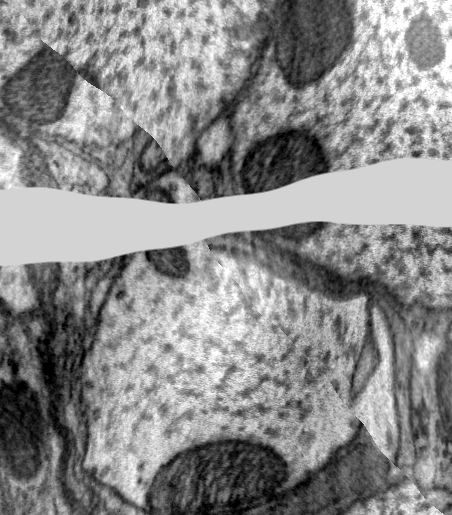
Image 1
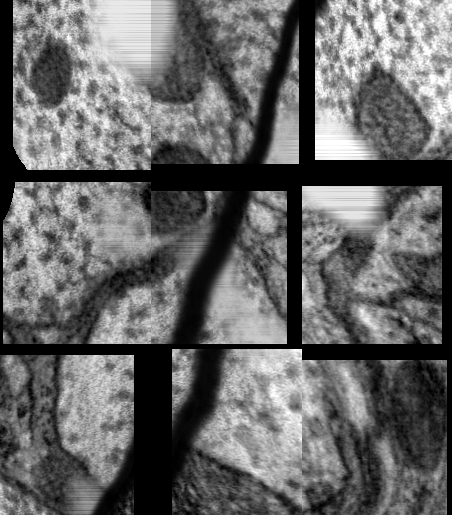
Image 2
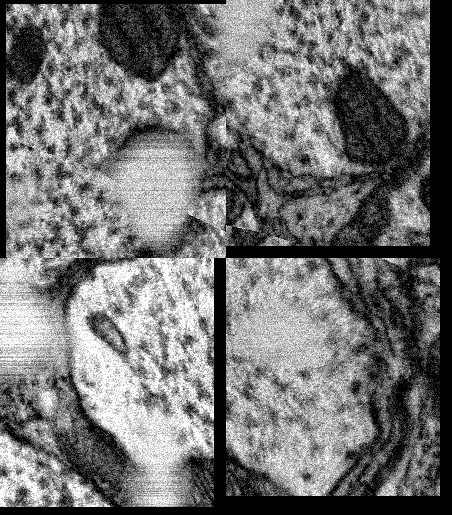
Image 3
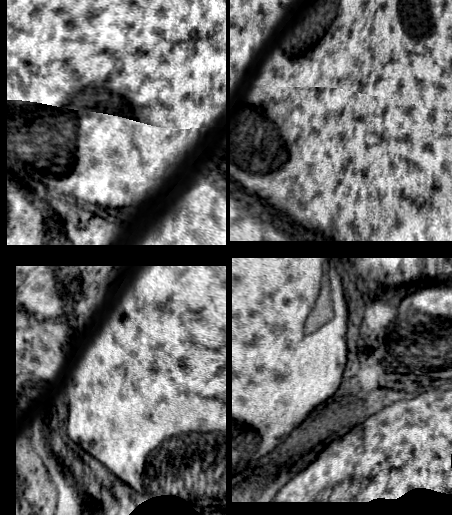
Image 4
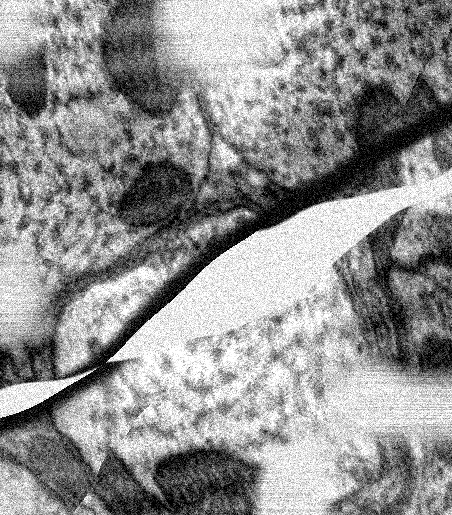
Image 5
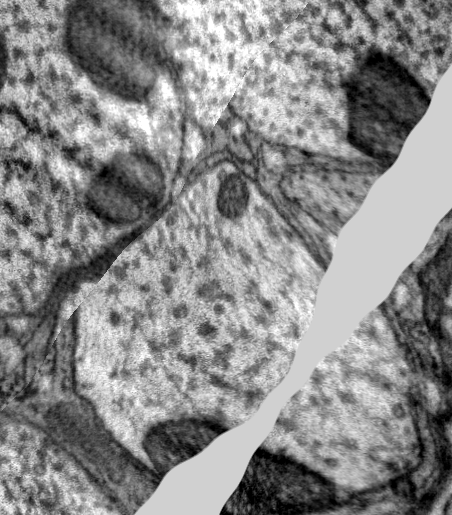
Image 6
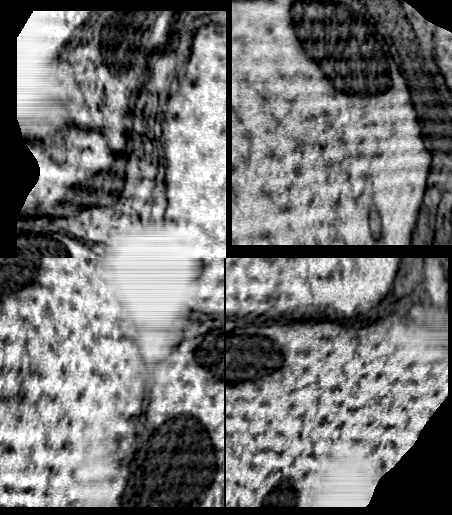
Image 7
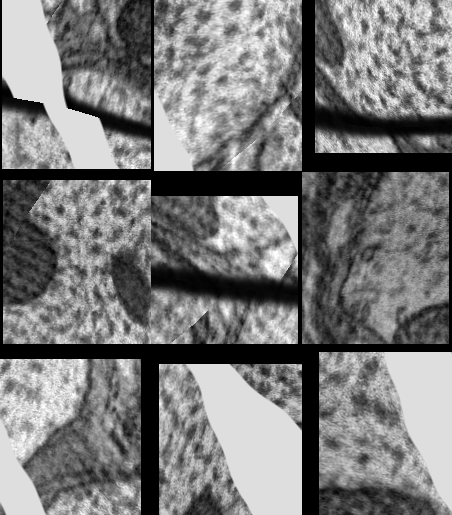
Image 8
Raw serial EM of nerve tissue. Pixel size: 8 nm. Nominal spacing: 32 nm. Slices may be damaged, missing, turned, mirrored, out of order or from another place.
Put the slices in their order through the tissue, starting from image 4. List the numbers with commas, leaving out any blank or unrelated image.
4, 1, 3, 7, 5, 6, 2, 8

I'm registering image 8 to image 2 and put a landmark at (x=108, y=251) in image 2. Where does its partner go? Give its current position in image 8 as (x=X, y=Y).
(x=370, y=103)

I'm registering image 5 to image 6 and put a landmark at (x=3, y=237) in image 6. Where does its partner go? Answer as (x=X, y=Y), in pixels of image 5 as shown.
(x=25, y=251)

